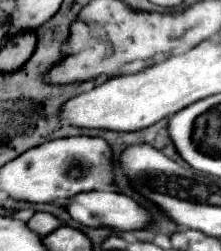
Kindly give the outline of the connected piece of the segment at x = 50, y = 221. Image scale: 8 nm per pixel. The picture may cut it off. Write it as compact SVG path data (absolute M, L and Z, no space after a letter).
M35 213L29 223L27 223L33 231L37 231L39 235L49 235L49 231L55 231L57 227L63 225L61 219L57 219L55 215L51 213Z

